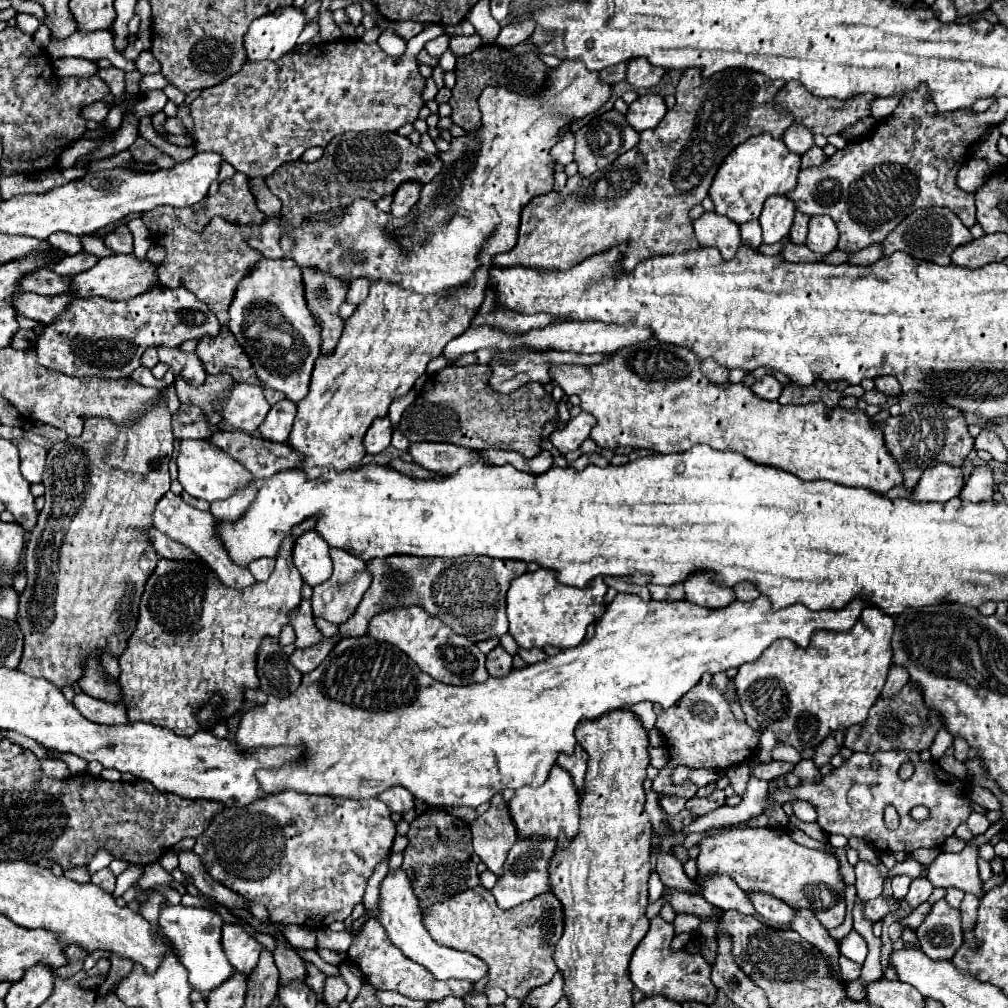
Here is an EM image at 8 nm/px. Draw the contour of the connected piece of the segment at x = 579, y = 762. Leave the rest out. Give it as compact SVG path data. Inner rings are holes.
M576 744L576 750L574 754L560 754L560 758L556 760L564 770L568 770L574 778L574 784L578 788L578 792L582 794L582 788L584 788L584 772L586 772L586 752Z

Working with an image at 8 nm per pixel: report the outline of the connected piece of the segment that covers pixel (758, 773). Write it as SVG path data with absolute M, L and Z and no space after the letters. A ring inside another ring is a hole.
M768 762L768 764L758 764L756 768L750 770L750 776L752 778L758 778L758 780L774 780L778 778L780 774L786 774L794 768L794 764L788 764L788 762Z

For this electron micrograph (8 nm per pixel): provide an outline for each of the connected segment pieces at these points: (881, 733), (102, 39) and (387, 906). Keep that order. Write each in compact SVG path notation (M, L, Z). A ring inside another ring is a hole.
M908 682L894 698L880 698L870 708L866 722L850 726L846 730L844 746L852 752L880 752L880 750L908 750L908 752L924 752L932 746L936 732L940 730L940 718L932 714L920 696L920 688Z
M102 30L102 32L74 32L72 36L64 40L52 40L46 48L52 58L62 58L62 56L76 56L76 58L86 58L92 62L98 62L100 58L108 58L112 66L130 72L134 70L134 64L130 60L124 60L122 54L118 54L112 46L112 32Z
M402 868L394 874L388 874L382 884L380 884L380 900L378 900L378 922L384 926L390 942L394 946L398 946L410 960L422 964L426 970L430 970L438 980L450 980L450 978L458 978L458 980L468 980L472 984L476 984L478 980L482 980L488 974L488 966L484 964L484 960L480 960L478 956L470 954L470 952L458 952L446 946L438 946L428 930L422 926L422 914L420 914L420 906L418 906L418 898L412 892L412 886L406 878L406 874L402 872Z

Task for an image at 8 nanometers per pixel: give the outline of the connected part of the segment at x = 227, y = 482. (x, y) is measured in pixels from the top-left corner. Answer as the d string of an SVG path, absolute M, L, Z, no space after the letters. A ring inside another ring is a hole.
M182 440L176 464L178 464L178 482L182 484L182 488L190 496L202 498L206 502L228 498L236 488L242 488L248 480L254 480L252 474L248 474L248 470L244 470L242 464L238 464L232 456L218 450L214 444L206 440Z

